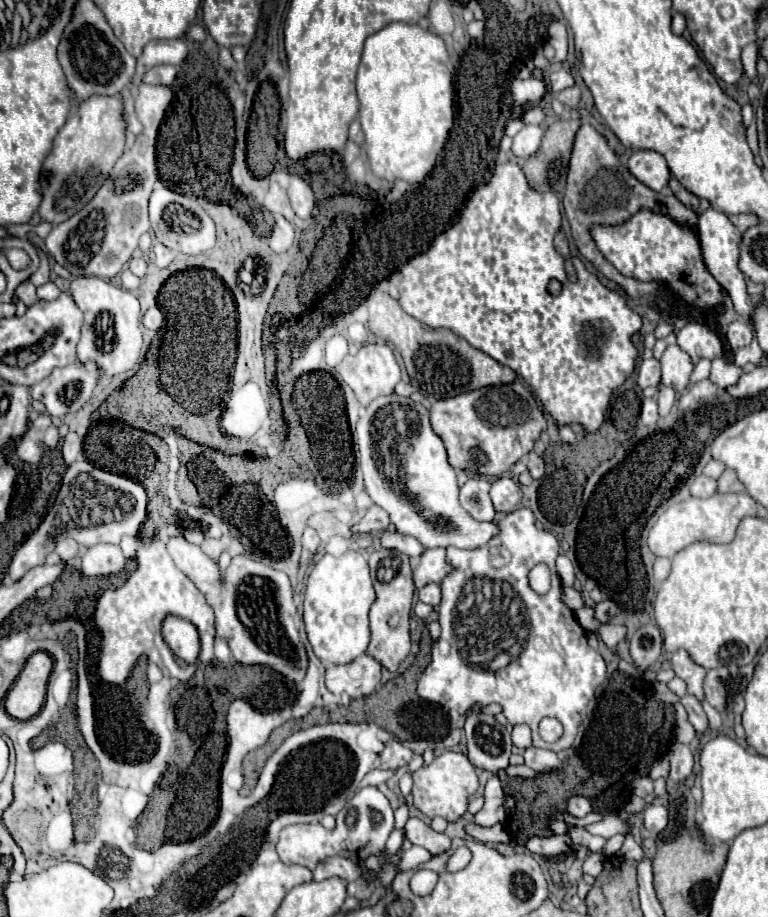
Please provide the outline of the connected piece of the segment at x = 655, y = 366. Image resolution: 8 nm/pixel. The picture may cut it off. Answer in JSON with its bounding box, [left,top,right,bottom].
[638,358,660,386]

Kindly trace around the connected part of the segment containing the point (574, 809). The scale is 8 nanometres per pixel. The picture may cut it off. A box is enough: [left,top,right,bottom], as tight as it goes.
[568,796,592,818]

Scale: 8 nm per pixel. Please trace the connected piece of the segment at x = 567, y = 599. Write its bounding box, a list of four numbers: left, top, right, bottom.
[564,588,585,611]

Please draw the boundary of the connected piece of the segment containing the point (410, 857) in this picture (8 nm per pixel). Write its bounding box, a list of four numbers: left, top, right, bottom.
[398,846,432,872]

